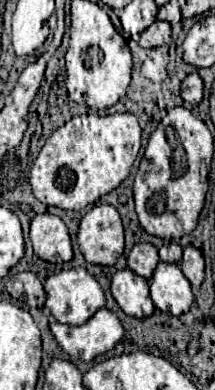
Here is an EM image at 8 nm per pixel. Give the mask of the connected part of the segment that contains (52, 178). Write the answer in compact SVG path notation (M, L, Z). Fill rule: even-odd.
M116 113L116 115L78 115L68 123L58 127L52 137L48 137L46 145L38 153L30 171L30 185L34 197L44 205L56 205L66 211L80 211L92 203L96 203L102 195L114 191L130 173L138 151L140 151L140 125L132 113Z

